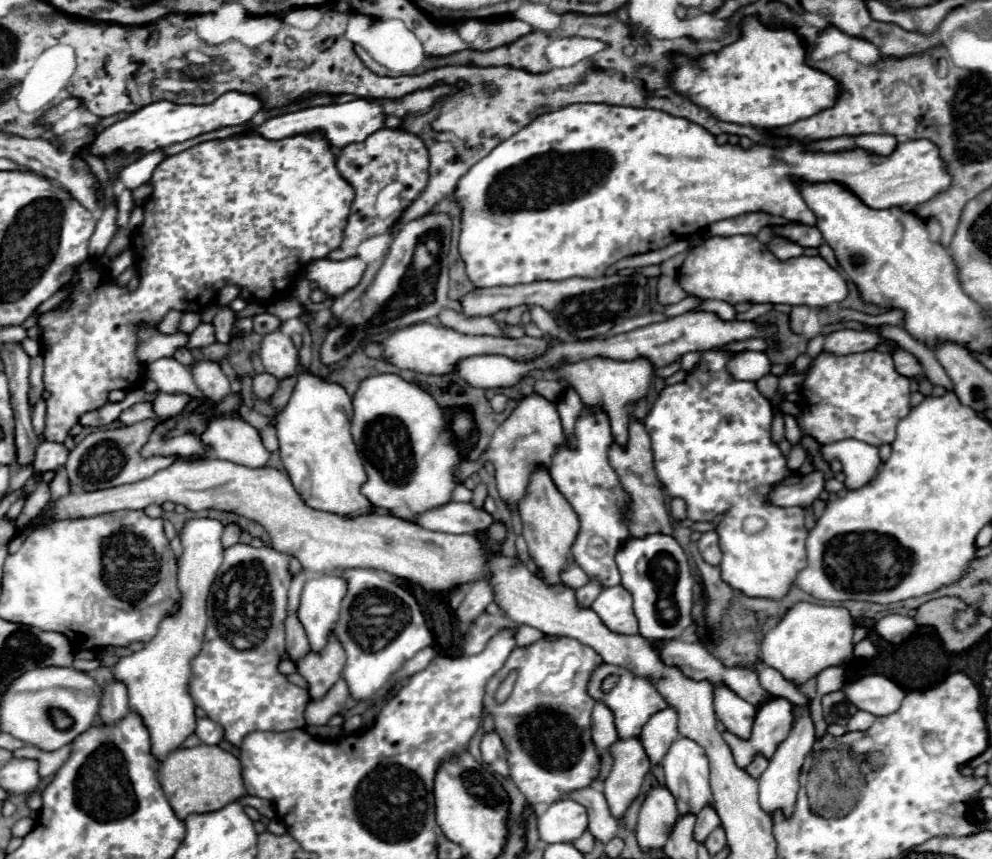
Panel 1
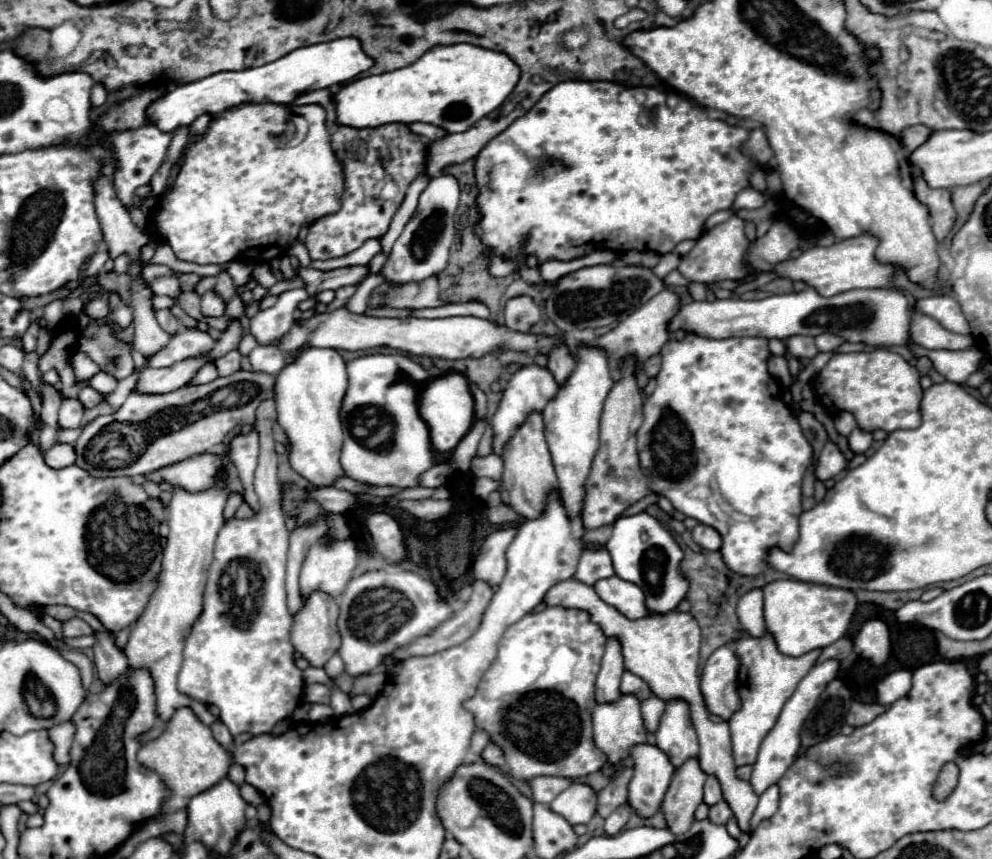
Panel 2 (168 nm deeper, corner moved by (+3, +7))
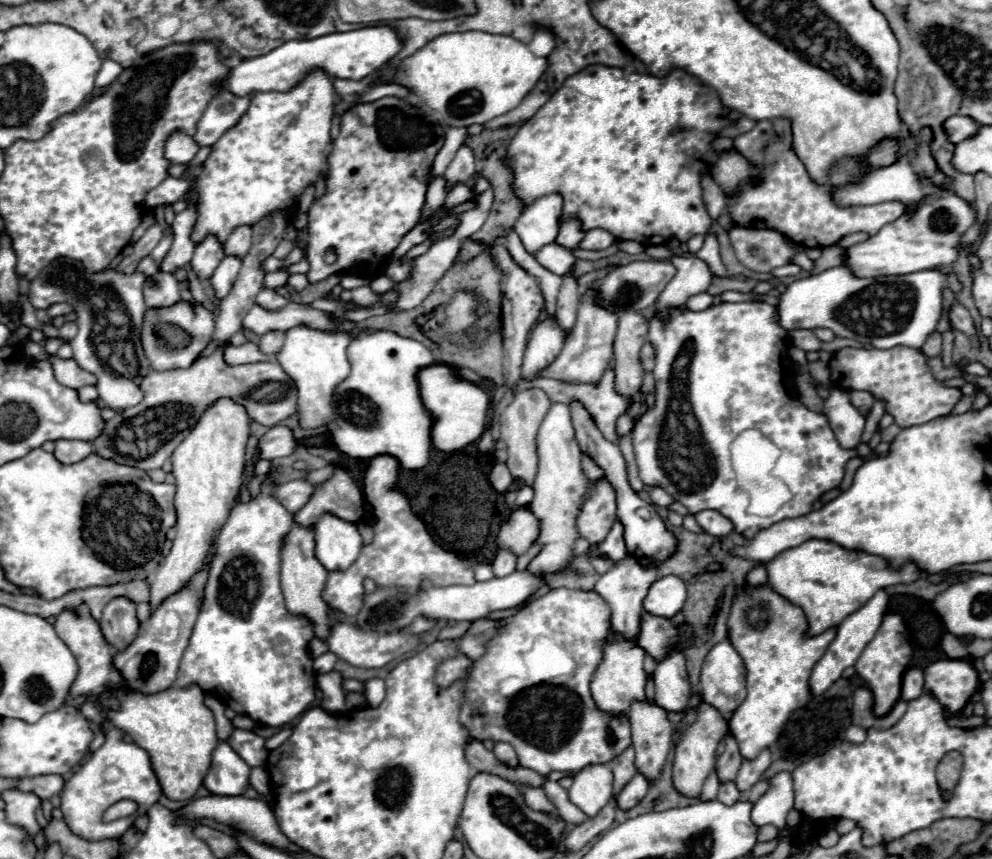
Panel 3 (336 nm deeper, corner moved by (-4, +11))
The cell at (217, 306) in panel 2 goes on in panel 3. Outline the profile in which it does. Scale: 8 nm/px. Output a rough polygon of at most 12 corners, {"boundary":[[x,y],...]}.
{"boundary":[[224,256],[210,282],[216,296],[228,296],[238,270],[240,256]]}

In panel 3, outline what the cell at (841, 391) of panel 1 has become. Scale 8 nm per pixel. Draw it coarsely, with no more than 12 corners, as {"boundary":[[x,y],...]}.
{"boundary":[[842,348],[832,382],[886,400],[902,428],[964,396],[914,348]]}

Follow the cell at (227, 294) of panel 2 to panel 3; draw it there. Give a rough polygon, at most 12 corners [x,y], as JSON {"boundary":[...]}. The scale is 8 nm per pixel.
{"boundary":[[240,226],[224,244],[226,254],[246,256],[250,226]]}

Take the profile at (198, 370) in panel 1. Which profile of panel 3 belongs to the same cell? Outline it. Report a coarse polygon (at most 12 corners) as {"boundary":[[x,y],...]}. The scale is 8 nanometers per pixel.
{"boundary":[[200,302],[148,308],[142,348],[152,370],[190,368],[214,316]]}

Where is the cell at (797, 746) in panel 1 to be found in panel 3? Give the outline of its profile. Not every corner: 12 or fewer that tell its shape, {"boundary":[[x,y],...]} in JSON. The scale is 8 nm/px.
{"boundary":[[882,588],[840,626],[810,676],[826,692],[880,628],[888,606]]}

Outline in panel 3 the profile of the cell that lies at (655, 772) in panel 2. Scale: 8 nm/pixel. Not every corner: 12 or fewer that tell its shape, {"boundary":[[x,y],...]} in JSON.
{"boundary":[[650,700],[628,712],[636,768],[660,776],[672,746],[668,712]]}

